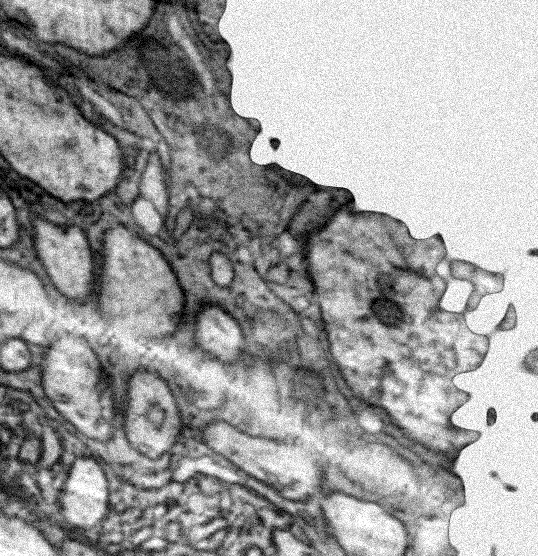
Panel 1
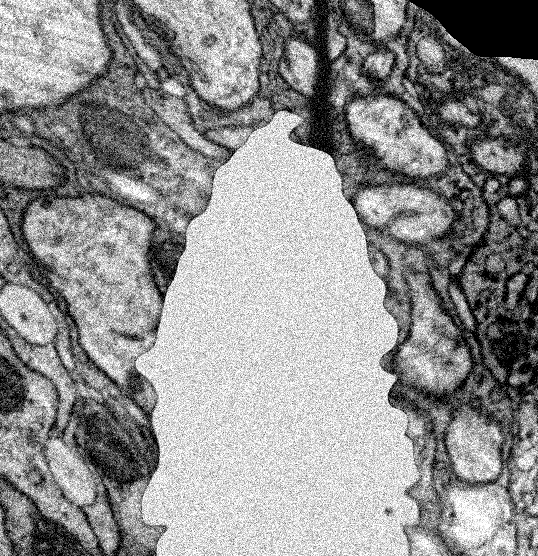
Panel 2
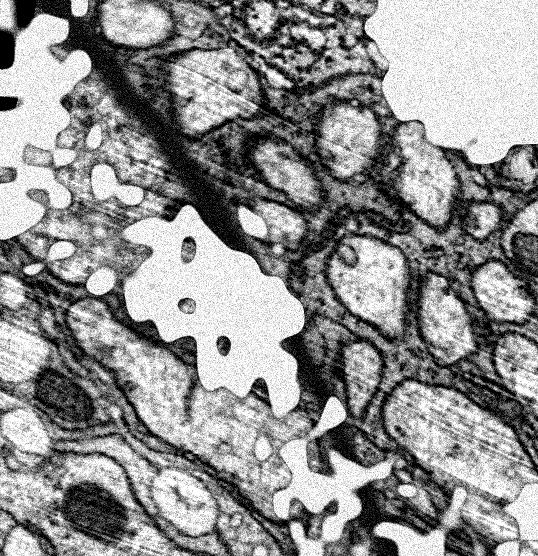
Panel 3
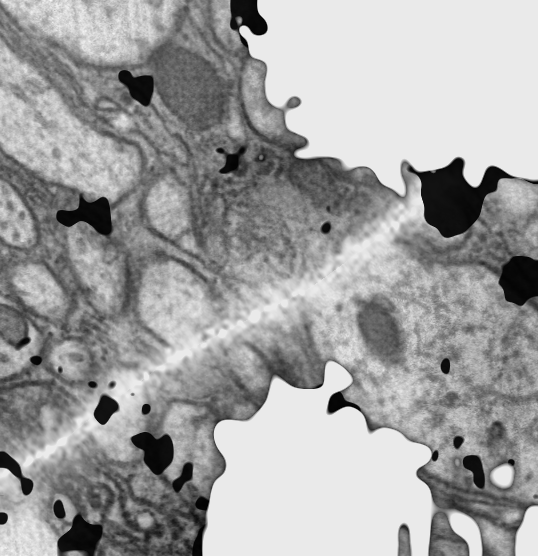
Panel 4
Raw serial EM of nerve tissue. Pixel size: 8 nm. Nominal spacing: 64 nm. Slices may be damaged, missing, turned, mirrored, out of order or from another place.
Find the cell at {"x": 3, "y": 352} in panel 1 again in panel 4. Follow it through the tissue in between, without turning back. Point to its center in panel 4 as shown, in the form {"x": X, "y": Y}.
{"x": 69, "y": 360}

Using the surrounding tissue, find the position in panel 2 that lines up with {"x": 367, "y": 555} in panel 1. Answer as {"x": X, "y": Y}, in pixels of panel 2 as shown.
{"x": 500, "y": 442}

